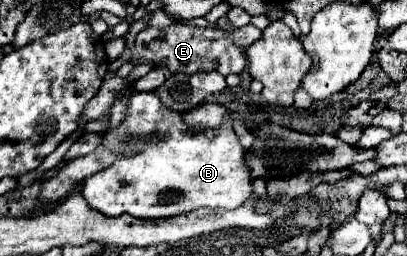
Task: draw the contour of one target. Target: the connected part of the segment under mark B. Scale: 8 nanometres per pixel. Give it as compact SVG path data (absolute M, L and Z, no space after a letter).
M135 93L129 101L125 121L117 129L109 131L103 137L103 143L121 143L123 139L129 139L129 135L147 139L155 131L159 135L163 135L163 143L157 143L157 145L153 143L137 155L121 157L109 169L99 171L97 175L91 175L85 179L83 197L91 209L97 209L109 217L119 217L123 213L129 213L129 215L141 217L141 219L167 219L167 217L185 215L185 213L197 211L197 209L237 209L249 197L253 197L251 169L247 167L245 149L241 147L231 123L223 123L219 129L215 127L215 129L205 129L201 133L189 135L181 123L181 115L167 109L159 101L159 97L153 93Z

